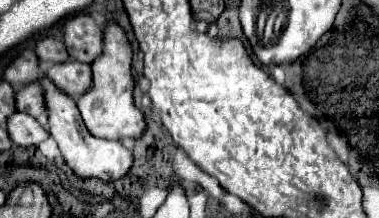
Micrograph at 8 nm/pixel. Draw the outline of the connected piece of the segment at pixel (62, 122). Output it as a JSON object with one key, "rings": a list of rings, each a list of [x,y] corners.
{"rings":[[[47,76],[41,78],[41,86],[45,92],[45,106],[49,112],[49,134],[57,140],[59,150],[61,150],[67,166],[71,166],[73,172],[81,178],[95,177],[95,170],[97,170],[97,178],[101,178],[101,180],[123,178],[133,164],[131,152],[120,141],[95,138],[83,124],[81,114],[79,114],[77,104],[75,104],[75,98],[61,92]]]}

